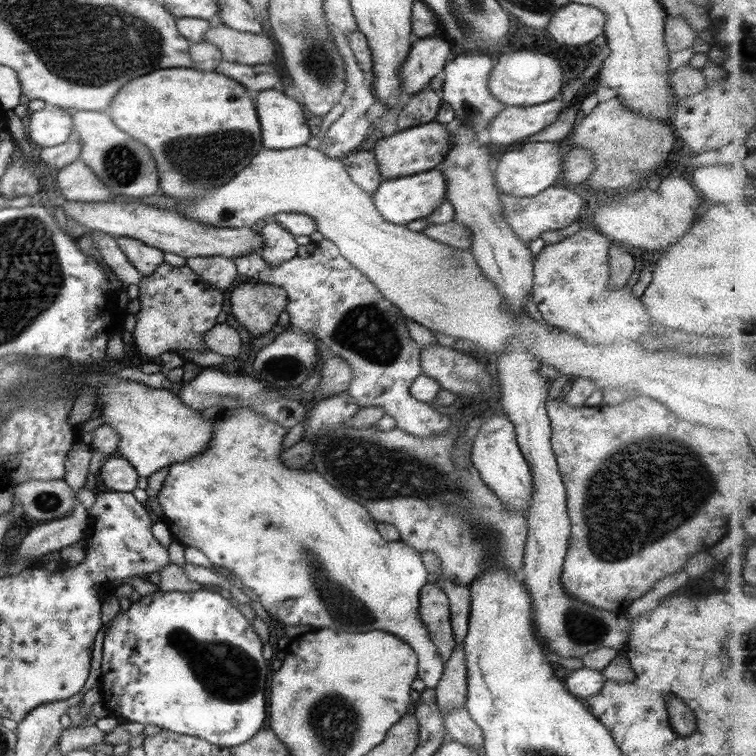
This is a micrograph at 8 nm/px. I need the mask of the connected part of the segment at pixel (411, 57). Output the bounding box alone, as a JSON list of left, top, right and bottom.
[400,37,453,104]

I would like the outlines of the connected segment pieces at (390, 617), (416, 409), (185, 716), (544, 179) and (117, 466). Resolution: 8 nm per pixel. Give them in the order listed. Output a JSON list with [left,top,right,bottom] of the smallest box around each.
[[158,407,445,689],[234,239,451,438],[100,588,270,748],[496,142,562,196],[97,455,139,493]]

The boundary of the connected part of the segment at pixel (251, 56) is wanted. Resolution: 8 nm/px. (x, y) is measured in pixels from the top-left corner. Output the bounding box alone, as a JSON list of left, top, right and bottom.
[204,22,276,66]

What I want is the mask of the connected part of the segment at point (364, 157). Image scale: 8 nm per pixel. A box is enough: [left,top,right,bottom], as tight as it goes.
[342,150,383,196]

